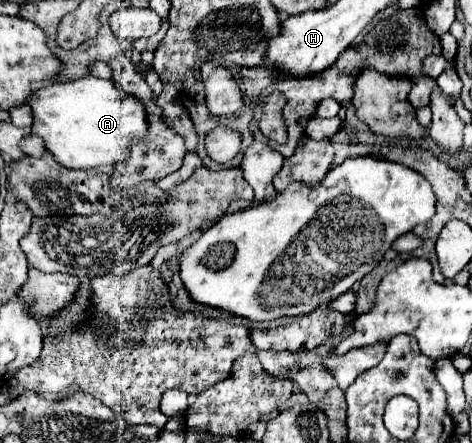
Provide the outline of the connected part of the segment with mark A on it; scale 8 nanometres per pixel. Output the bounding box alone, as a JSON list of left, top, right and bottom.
[27,75,147,169]

